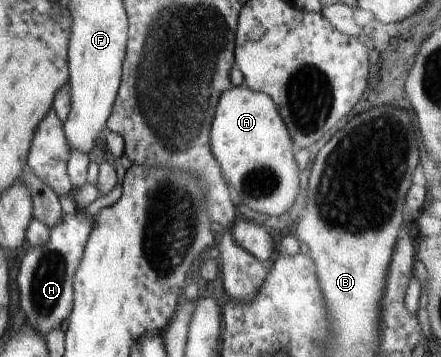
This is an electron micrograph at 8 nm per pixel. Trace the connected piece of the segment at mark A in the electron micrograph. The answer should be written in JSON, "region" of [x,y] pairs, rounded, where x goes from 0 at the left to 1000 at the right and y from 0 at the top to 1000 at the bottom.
{"region":[[[556,235],[542,238],[540,244],[526,241],[519,252],[503,258],[497,286],[492,289],[492,303],[485,314],[481,350],[476,353],[476,412],[488,448],[497,457],[512,515],[533,527],[533,538],[546,549],[549,566],[556,577],[565,577],[569,588],[578,588],[578,594],[592,594],[596,599],[633,605],[635,599],[651,594],[651,588],[664,577],[669,560],[673,560],[673,549],[678,549],[678,476],[673,476],[673,457],[669,454],[667,431],[671,423],[667,398],[655,375],[649,347],[642,342],[642,333],[633,319],[628,294],[601,261],[578,258]]]}

